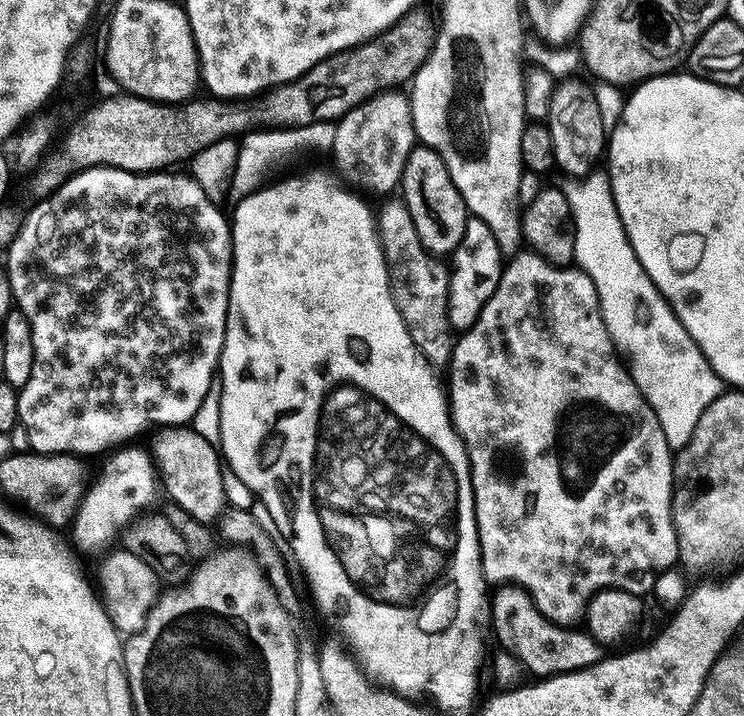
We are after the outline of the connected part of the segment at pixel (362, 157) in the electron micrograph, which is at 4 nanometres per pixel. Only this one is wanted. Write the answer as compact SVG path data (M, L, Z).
M389 90L377 92L340 117L330 156L336 159L337 166L341 168L339 171L345 177L348 175L356 183L365 184L378 192L388 192L399 185L406 160L417 144L409 93L404 90Z

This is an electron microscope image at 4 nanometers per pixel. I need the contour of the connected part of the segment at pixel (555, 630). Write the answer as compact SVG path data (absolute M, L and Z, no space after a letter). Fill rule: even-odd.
M515 585L500 586L491 593L490 596L490 624L496 627L496 640L501 649L511 652L520 661L525 669L533 672L533 677L547 678L558 676L562 672L579 672L595 667L599 661L596 659L596 648L601 643L594 637L588 635L587 631L577 629L572 626L556 624L553 620L548 620L539 610L532 597L524 588Z

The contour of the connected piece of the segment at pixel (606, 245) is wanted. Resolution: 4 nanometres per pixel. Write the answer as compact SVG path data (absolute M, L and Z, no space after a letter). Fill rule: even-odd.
M593 170L583 178L564 180L558 187L570 202L576 227L575 263L594 282L612 343L617 349L630 352L640 366L641 374L634 378L636 383L655 410L666 442L673 450L682 449L698 426L698 418L720 395L722 381L654 286L642 262L638 262L638 254L634 254L634 246L626 238L622 218L618 218L607 171Z

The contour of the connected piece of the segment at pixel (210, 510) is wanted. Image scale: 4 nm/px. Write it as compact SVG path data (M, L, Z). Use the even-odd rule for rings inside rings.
M168 426L156 434L154 462L158 467L163 491L164 488L168 491L170 498L168 500L200 523L211 525L212 520L219 521L226 512L224 509L226 472L222 467L222 456L217 445L213 441L211 444L202 433L195 432L192 426Z

